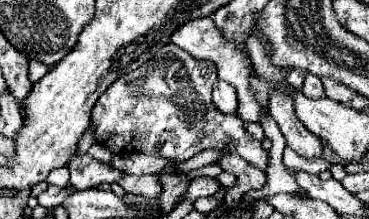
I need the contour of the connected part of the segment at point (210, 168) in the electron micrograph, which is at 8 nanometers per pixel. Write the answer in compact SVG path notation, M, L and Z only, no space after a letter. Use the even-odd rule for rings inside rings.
M210 164L200 169L194 169L194 171L190 171L187 175L190 179L195 179L200 176L215 178L222 172L223 170L218 164Z

